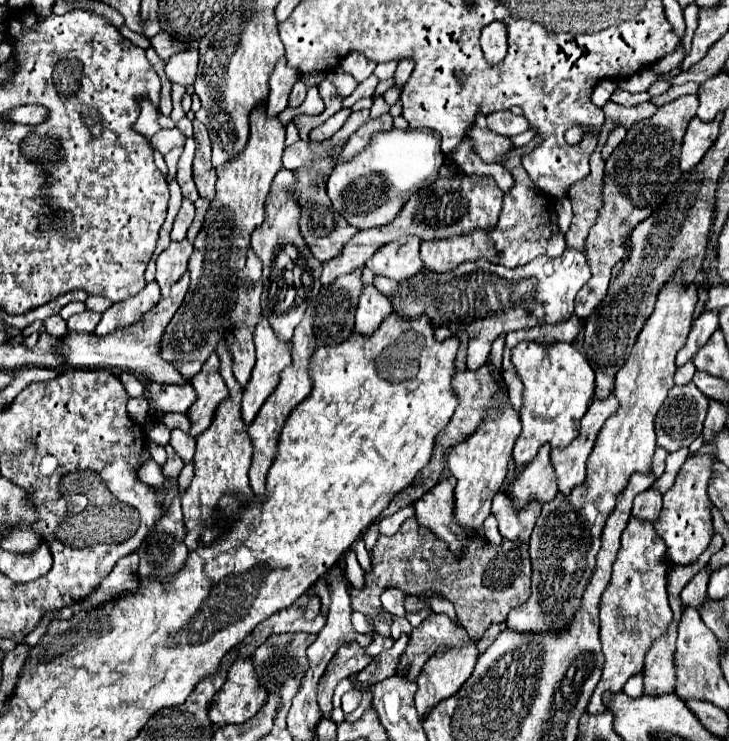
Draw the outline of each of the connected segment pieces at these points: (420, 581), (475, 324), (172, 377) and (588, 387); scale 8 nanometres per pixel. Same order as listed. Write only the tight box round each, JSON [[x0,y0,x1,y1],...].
[[352,519,530,641],[388,247,592,371],[56,271,190,383],[512,343,594,465]]

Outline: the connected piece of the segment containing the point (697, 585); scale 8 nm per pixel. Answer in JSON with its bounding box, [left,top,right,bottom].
[682,565,710,607]

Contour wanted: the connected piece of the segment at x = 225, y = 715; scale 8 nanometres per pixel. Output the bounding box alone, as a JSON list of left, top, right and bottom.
[208,659,266,725]

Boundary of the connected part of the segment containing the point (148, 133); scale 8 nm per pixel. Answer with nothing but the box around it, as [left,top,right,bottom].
[136,99,160,137]

